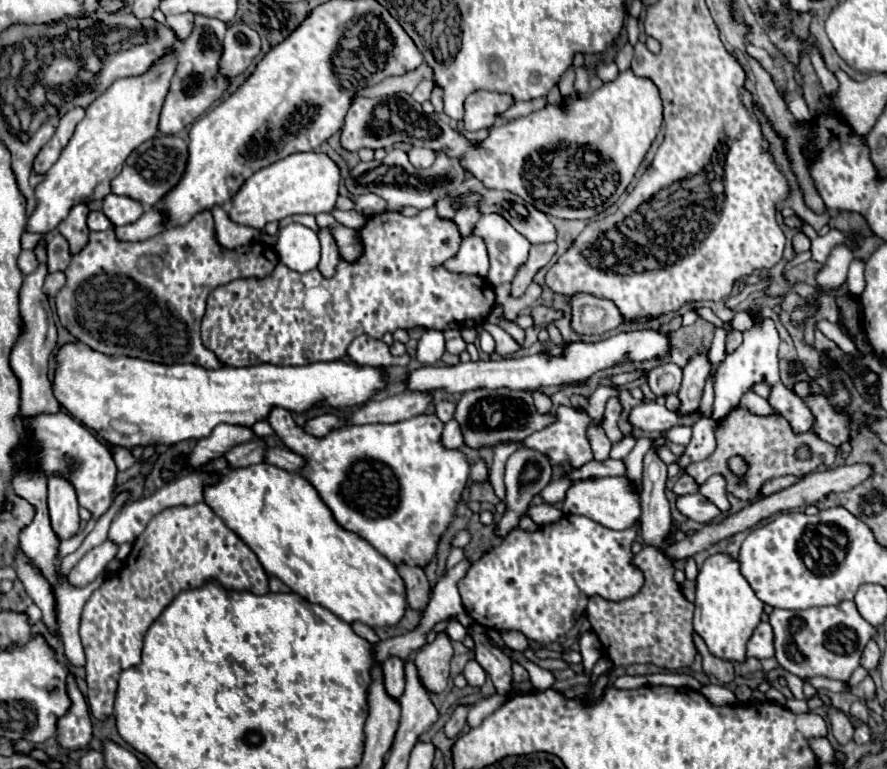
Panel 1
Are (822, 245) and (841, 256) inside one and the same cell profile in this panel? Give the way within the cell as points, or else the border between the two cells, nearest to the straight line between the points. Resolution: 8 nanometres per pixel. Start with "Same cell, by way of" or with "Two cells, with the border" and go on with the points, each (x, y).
Two cells, with the border (822, 266), (825, 264), (825, 261), (828, 261), (829, 253), (832, 253), (832, 250), (836, 248), (837, 245), (846, 243)

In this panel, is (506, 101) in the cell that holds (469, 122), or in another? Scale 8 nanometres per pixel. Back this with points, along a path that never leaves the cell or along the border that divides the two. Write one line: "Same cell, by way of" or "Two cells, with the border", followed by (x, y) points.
Same cell, by way of (483, 105)

